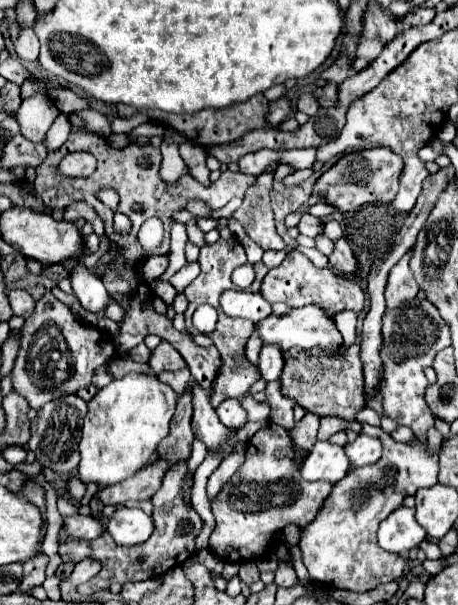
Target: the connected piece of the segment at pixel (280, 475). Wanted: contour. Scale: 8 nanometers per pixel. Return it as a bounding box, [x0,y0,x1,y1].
[210,423,332,561]

